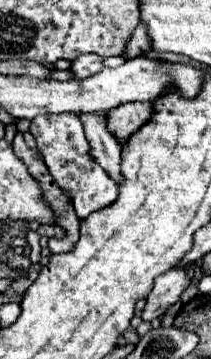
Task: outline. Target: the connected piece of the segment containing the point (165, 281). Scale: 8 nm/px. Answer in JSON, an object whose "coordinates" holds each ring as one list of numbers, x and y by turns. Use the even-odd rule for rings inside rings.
{"coordinates":[[177,264,175,268,163,272,159,278,155,278,155,286,147,296,147,306,143,310,143,320,151,322,151,320,163,316,167,312,167,308,181,302,183,290,191,284,191,278,189,278,187,272,193,266,195,264,191,264,191,266,179,266]]}

